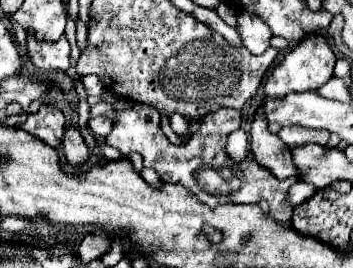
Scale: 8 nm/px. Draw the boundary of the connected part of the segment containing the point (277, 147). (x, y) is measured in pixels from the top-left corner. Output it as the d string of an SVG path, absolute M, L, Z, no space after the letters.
M259 109L255 113L255 121L251 125L249 135L251 135L249 137L251 153L259 165L265 165L277 179L293 177L293 173L297 173L291 151L287 149L287 145L277 135L273 135L269 131L263 109Z

